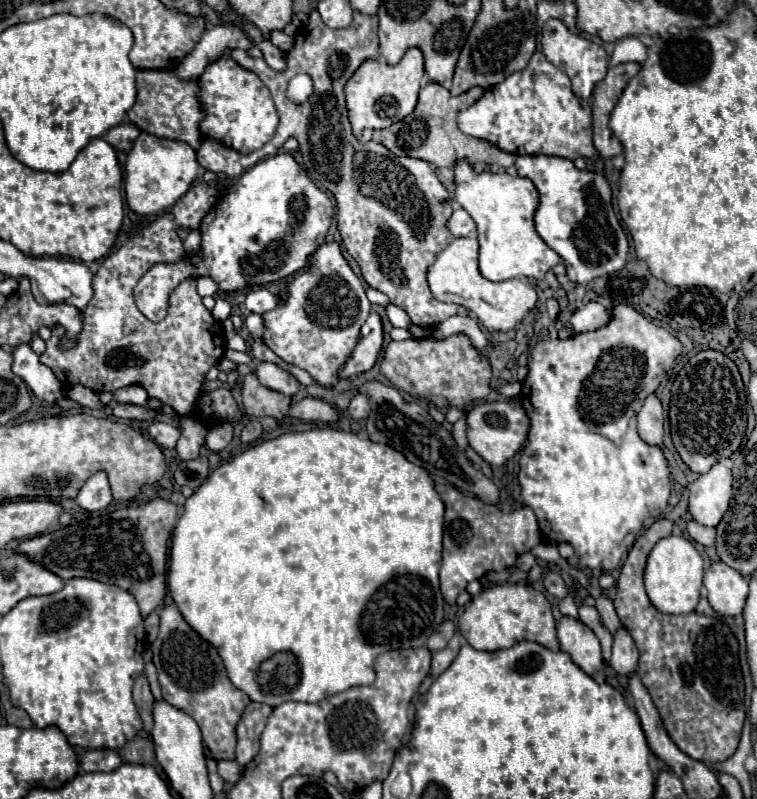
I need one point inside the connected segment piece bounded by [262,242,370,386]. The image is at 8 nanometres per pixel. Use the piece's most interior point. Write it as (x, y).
(316, 327)

